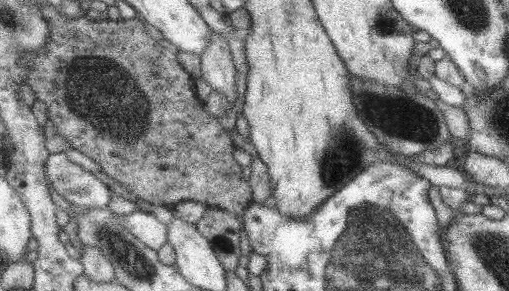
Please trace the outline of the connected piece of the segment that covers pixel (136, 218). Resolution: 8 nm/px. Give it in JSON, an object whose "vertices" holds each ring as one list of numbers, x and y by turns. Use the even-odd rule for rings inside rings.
{"vertices":[[135,209,129,214,119,215,117,220,151,249,159,251,169,242,168,225,155,213]]}

